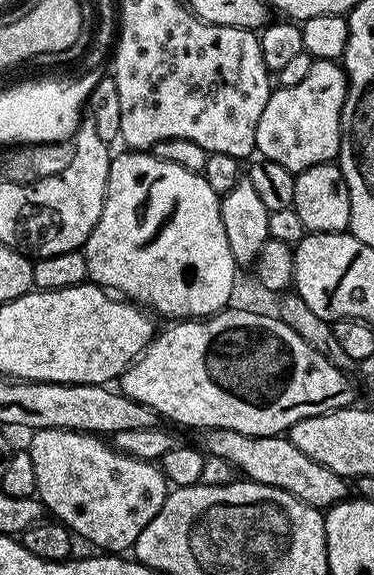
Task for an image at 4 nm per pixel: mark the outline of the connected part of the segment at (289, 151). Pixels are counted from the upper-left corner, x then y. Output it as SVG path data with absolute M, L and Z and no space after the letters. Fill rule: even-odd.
M314 60L311 71L307 71L304 79L299 79L299 83L281 85L270 92L267 107L263 107L263 115L259 115L259 127L255 127L256 152L261 157L287 167L287 171L294 175L303 172L307 167L336 162L341 151L341 112L348 93L349 78L337 61Z

